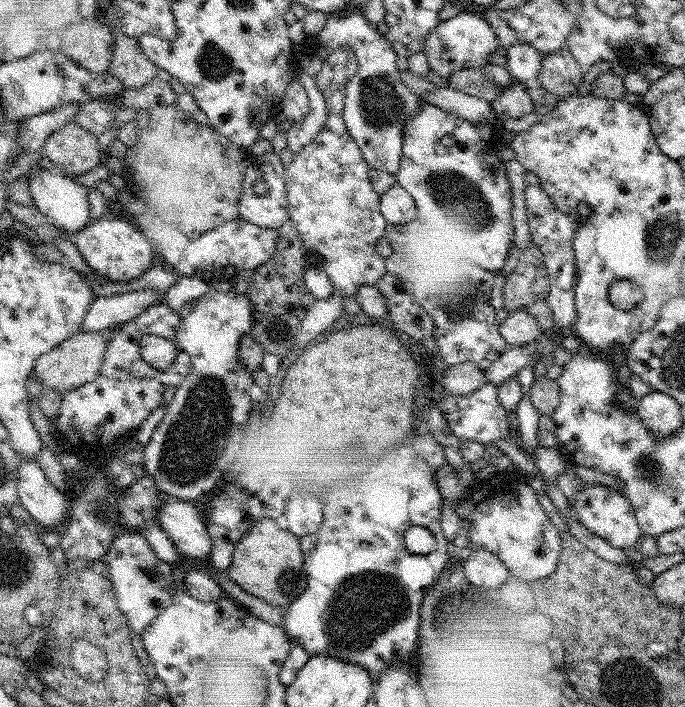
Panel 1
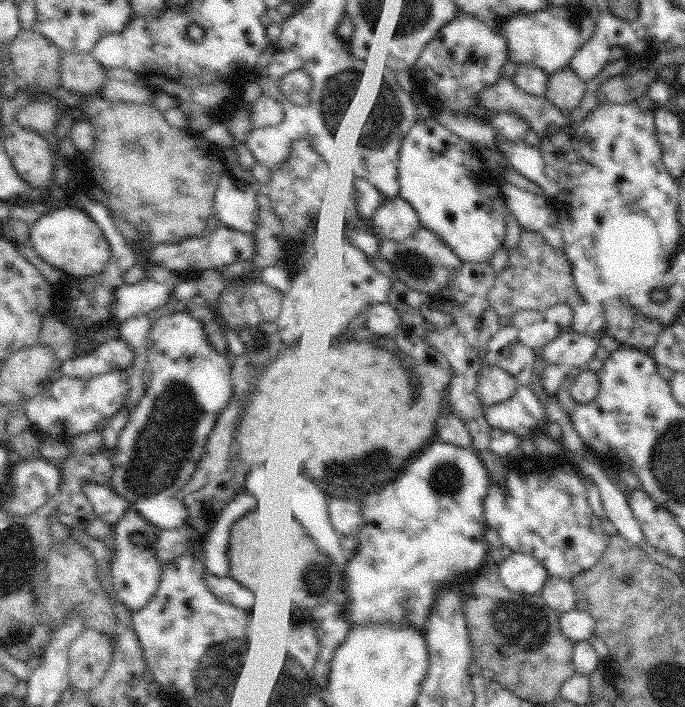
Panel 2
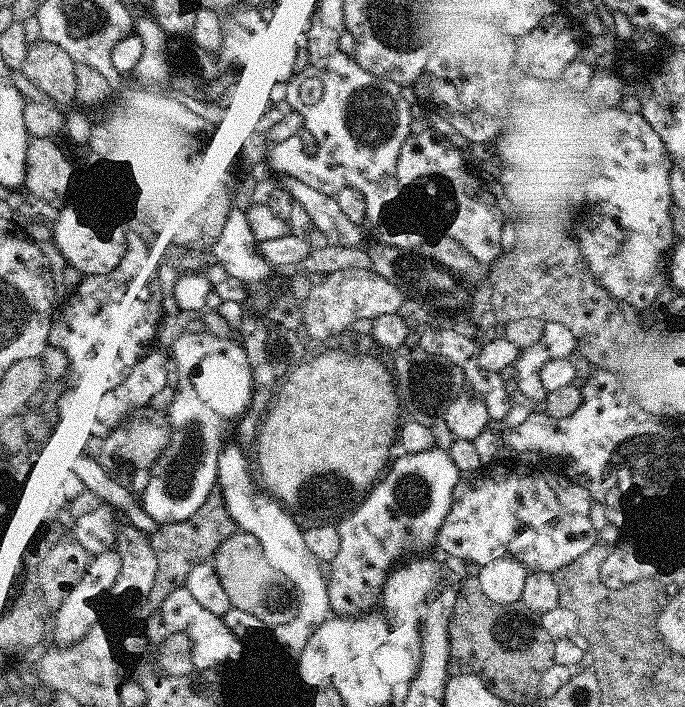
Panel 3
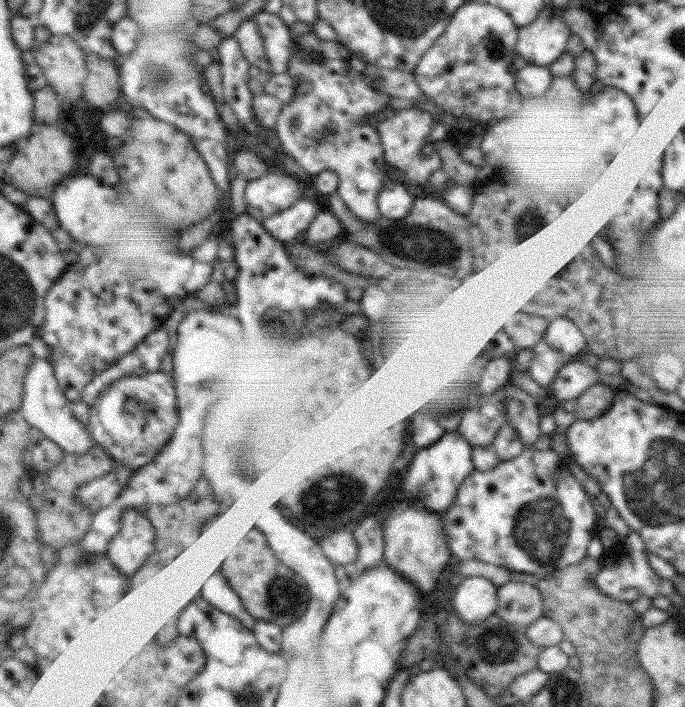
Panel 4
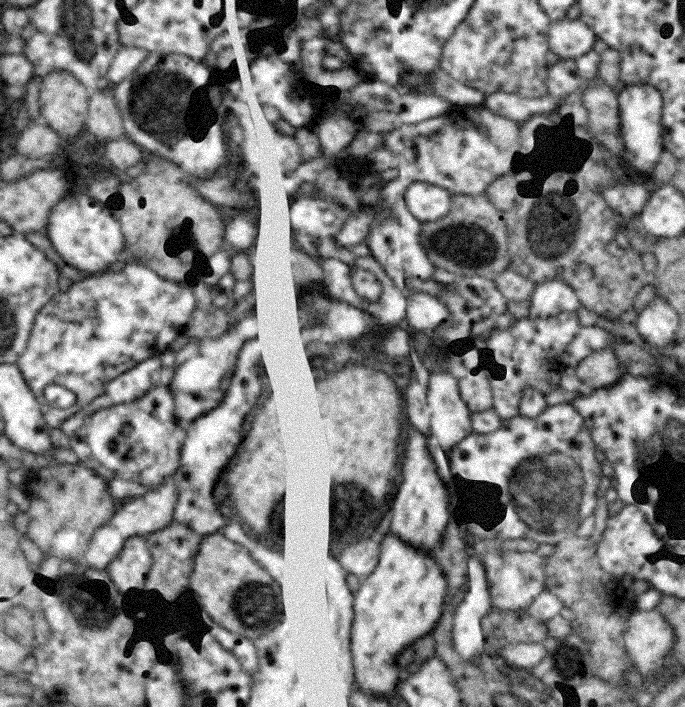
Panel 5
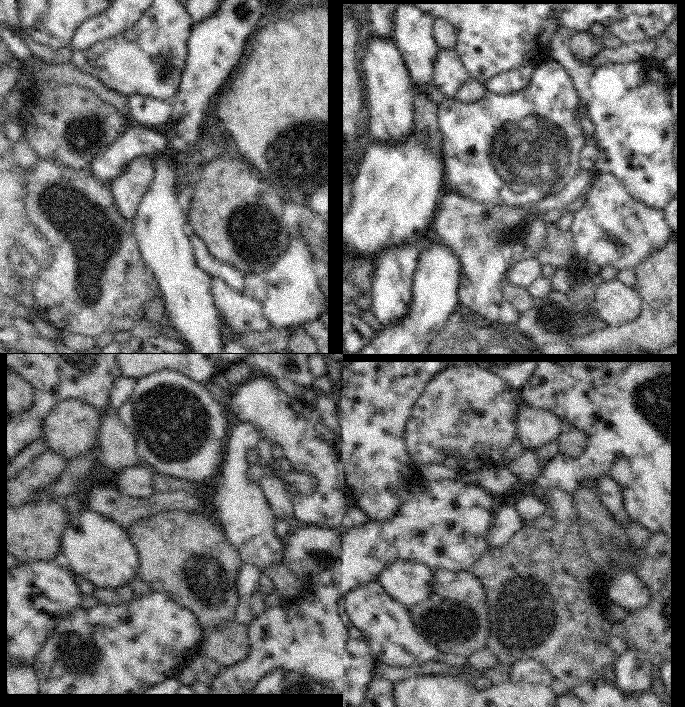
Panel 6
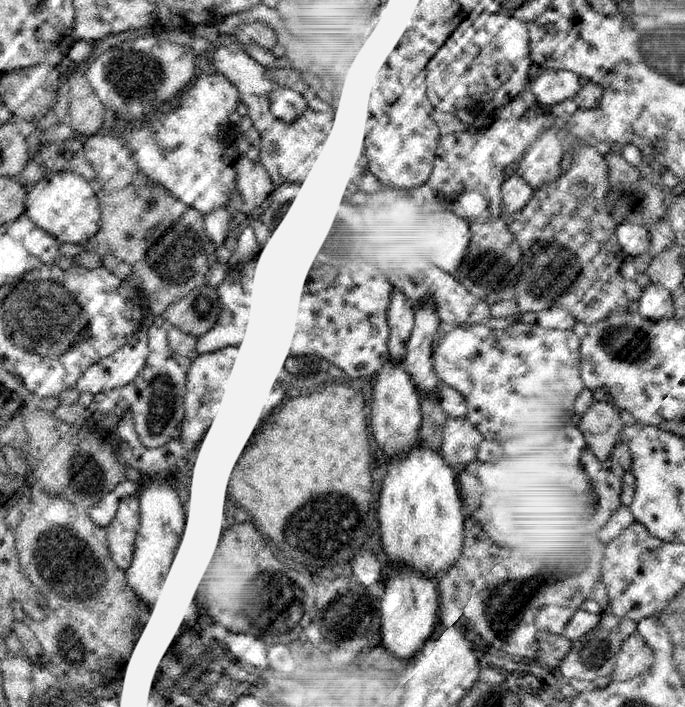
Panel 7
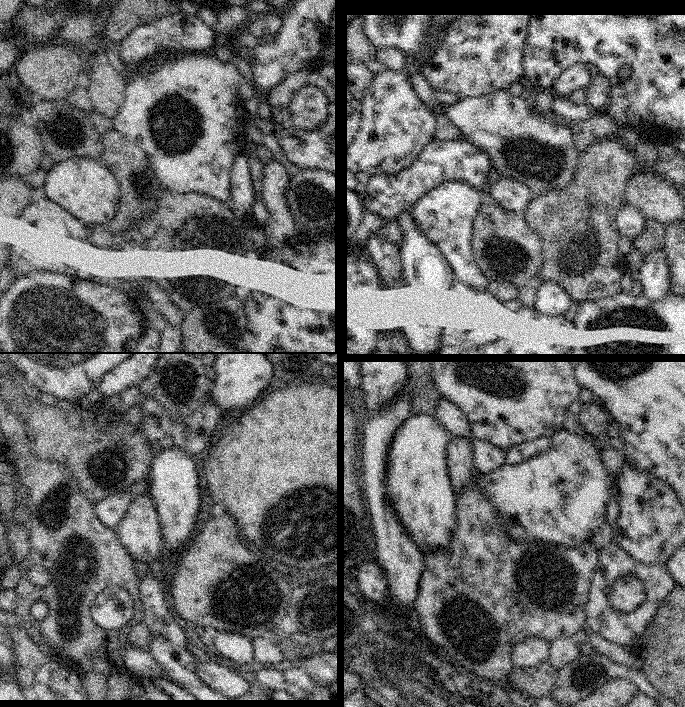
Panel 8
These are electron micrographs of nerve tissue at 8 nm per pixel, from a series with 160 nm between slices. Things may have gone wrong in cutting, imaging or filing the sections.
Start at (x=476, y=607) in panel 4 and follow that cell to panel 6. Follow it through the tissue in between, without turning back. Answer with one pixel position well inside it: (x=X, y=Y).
(x=436, y=288)

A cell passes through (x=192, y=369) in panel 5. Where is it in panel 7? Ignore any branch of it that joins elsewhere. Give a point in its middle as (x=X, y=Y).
(x=342, y=313)

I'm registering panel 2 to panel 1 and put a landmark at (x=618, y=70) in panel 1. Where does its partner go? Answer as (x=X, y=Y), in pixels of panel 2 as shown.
(x=624, y=80)

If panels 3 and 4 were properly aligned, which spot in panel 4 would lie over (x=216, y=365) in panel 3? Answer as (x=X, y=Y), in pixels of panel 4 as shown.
(x=213, y=344)

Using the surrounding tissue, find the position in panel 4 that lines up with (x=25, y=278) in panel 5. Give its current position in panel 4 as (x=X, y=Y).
(x=29, y=248)

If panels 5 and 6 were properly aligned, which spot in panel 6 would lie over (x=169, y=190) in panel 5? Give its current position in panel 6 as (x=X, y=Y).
(x=185, y=513)

